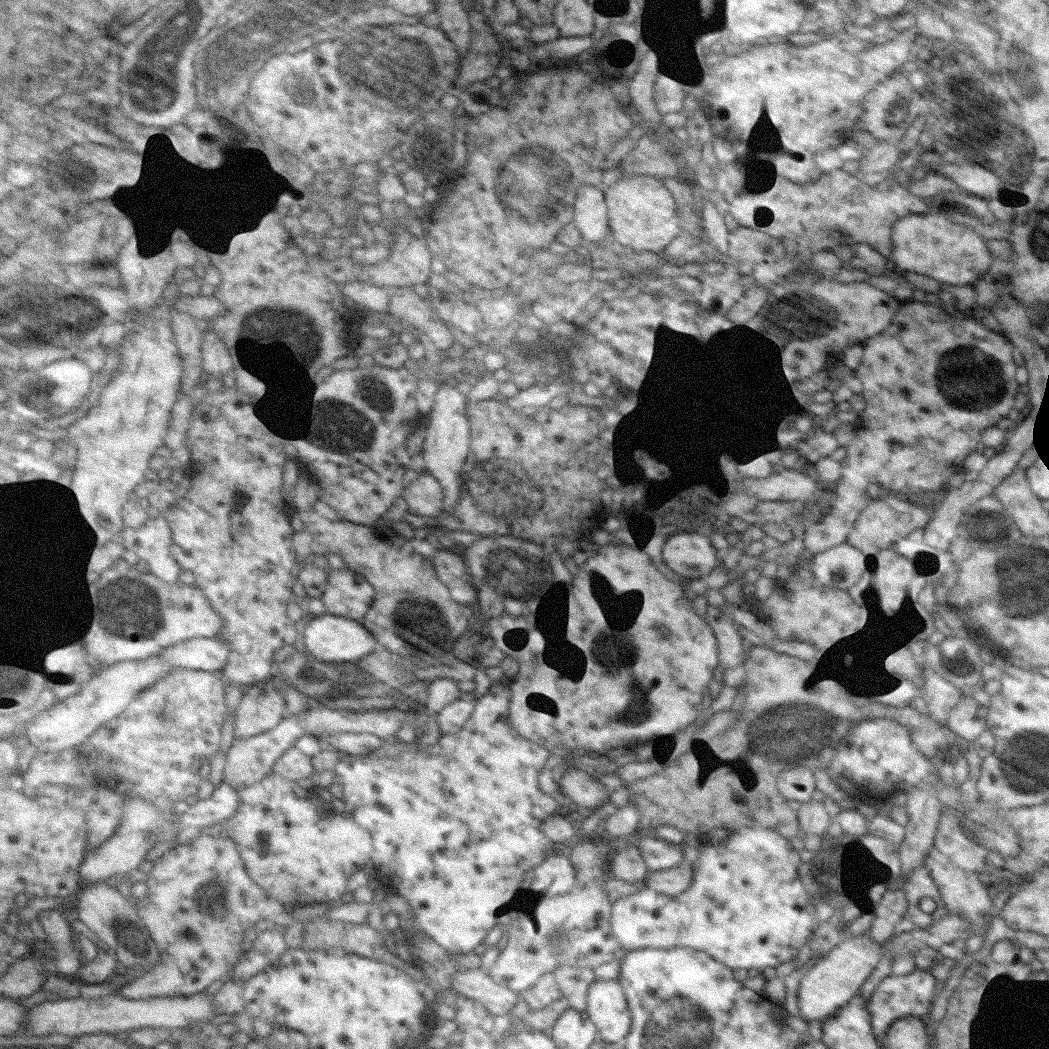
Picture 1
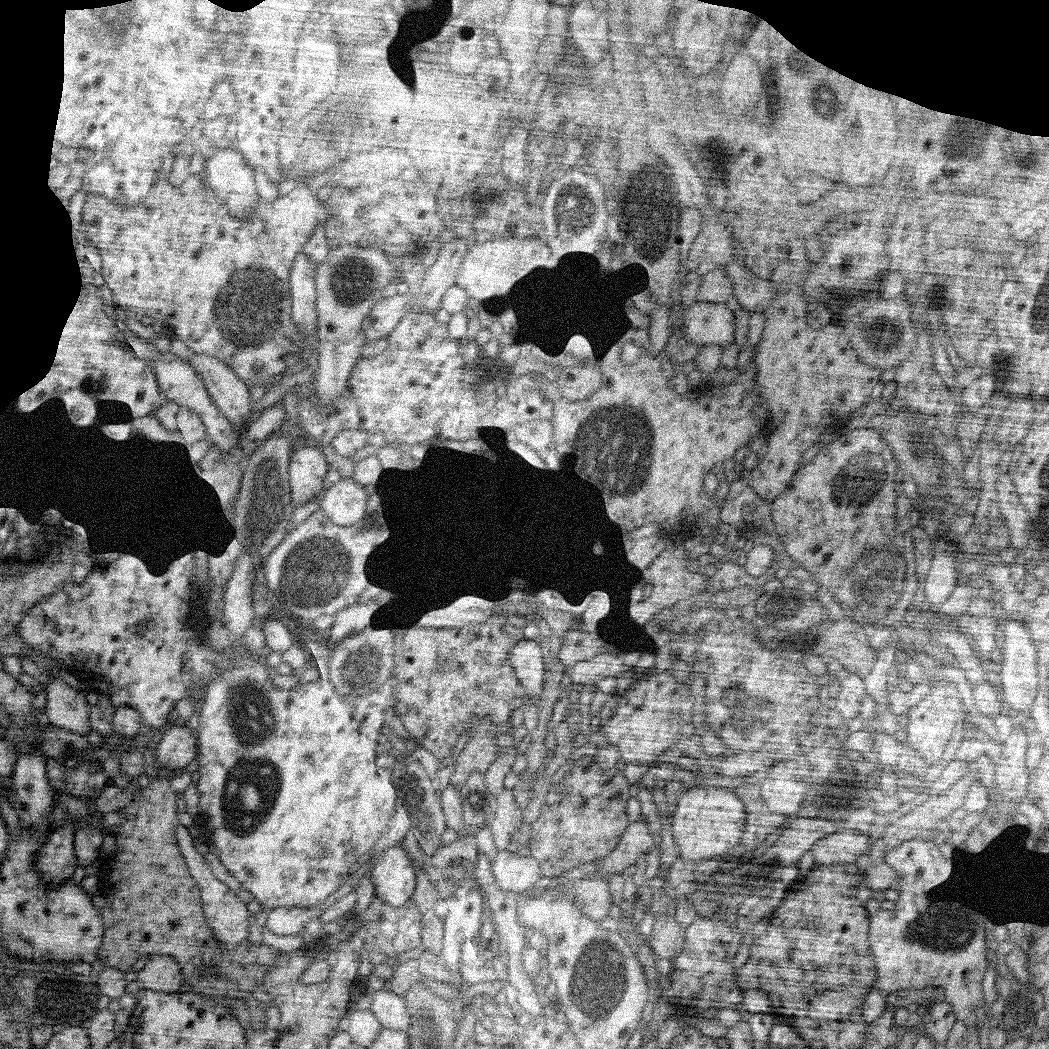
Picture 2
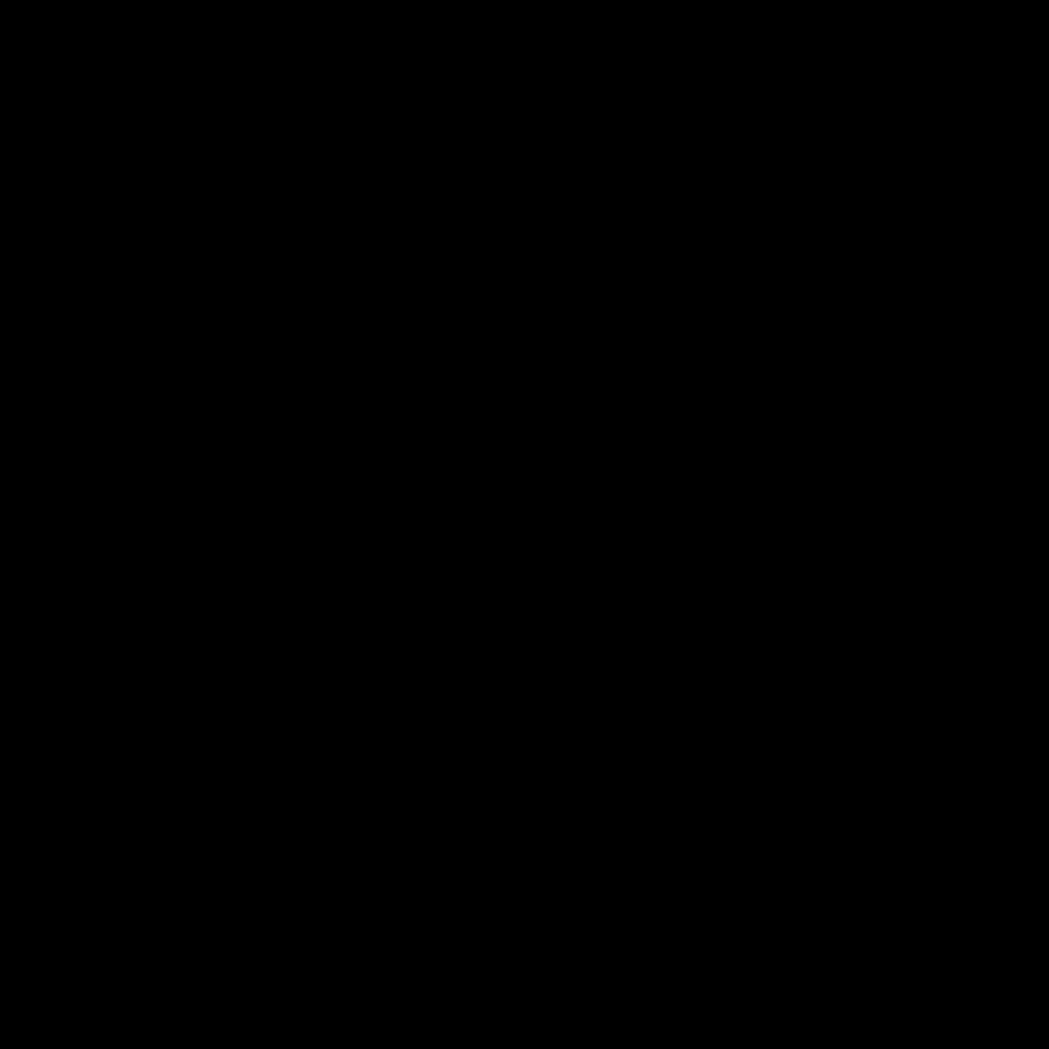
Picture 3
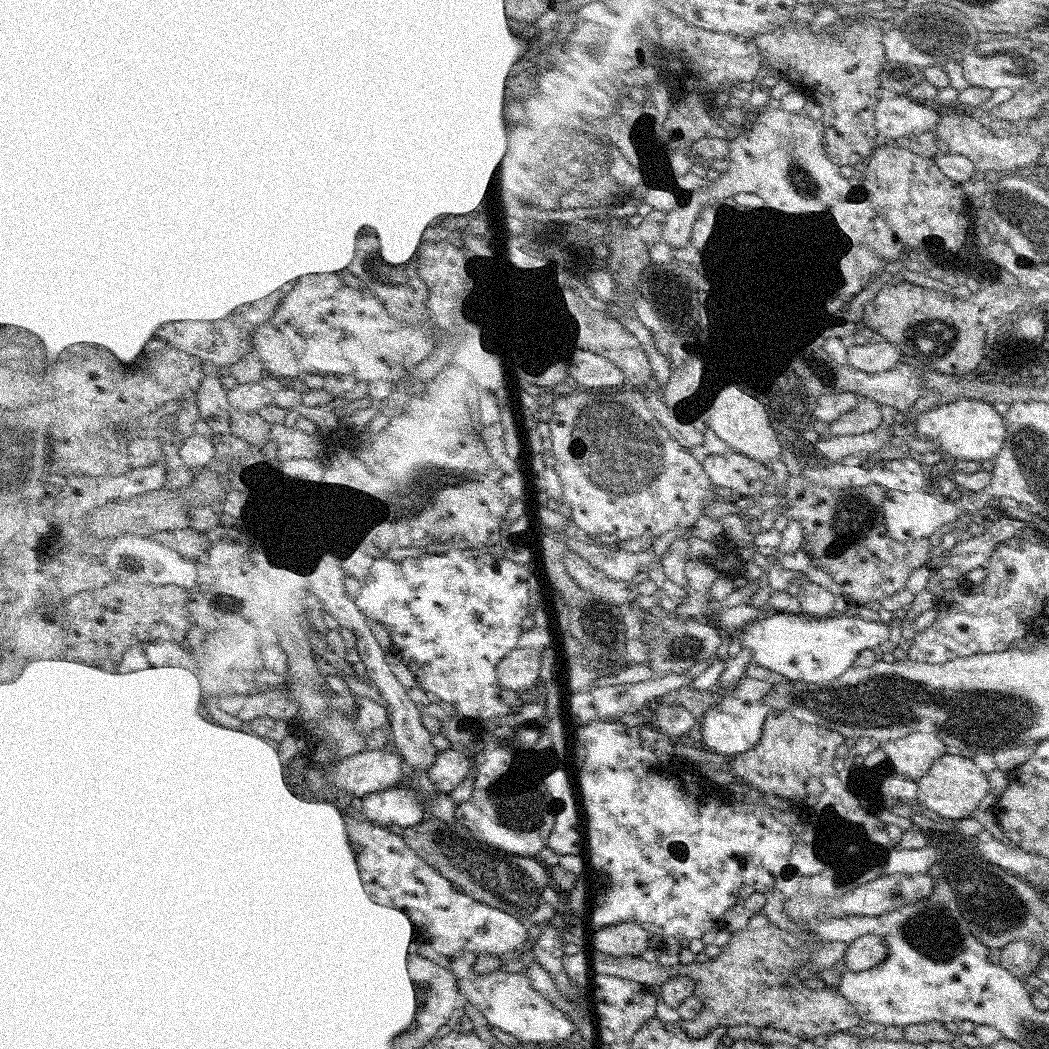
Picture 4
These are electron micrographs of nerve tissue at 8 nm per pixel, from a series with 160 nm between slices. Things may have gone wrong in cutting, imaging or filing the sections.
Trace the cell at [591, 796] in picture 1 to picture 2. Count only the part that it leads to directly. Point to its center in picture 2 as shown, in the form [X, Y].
[177, 749]

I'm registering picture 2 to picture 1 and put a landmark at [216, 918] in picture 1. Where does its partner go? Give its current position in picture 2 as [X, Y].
[59, 382]

